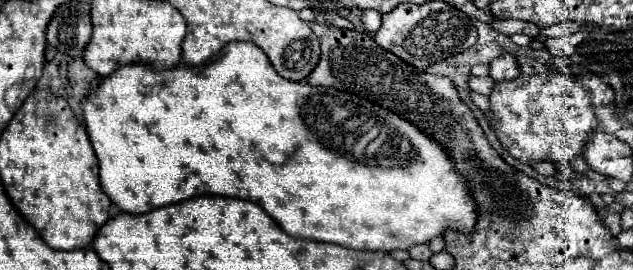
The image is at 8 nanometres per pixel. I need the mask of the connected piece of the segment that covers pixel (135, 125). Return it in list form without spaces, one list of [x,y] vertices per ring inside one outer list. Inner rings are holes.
[[[230,42],[224,46],[222,52],[212,56],[208,62],[196,68],[188,68],[184,64],[156,72],[148,68],[146,64],[130,64],[122,66],[120,70],[112,72],[108,78],[100,82],[100,86],[94,90],[92,96],[88,96],[82,102],[86,130],[90,136],[90,142],[96,150],[98,162],[100,162],[100,184],[102,190],[108,194],[108,198],[128,214],[146,214],[154,208],[162,208],[168,204],[176,204],[182,200],[190,200],[196,196],[228,196],[228,198],[240,198],[258,204],[264,208],[278,226],[294,236],[294,238],[312,238],[320,242],[338,244],[352,250],[380,250],[380,252],[394,252],[394,250],[408,250],[416,244],[428,244],[432,238],[442,236],[446,230],[458,230],[458,232],[472,232],[474,224],[478,220],[478,208],[468,192],[468,182],[464,176],[456,172],[456,164],[452,164],[452,156],[440,148],[434,140],[428,140],[420,128],[414,124],[408,124],[402,116],[396,116],[394,112],[388,112],[388,108],[382,108],[378,104],[372,104],[370,100],[358,98],[354,94],[336,90],[336,88],[324,88],[324,86],[310,86],[306,82],[292,82],[284,80],[268,62],[262,48],[256,48],[252,42]],[[348,132],[372,132],[372,136],[362,144],[352,144],[352,156],[340,156],[340,152],[332,152],[328,144],[332,140],[344,140]]]

